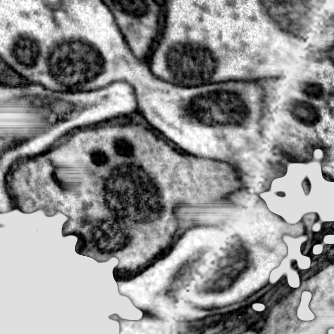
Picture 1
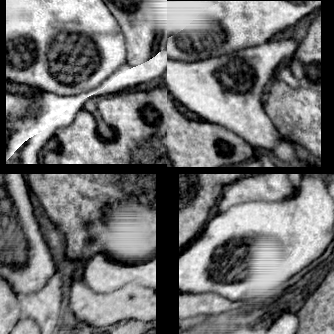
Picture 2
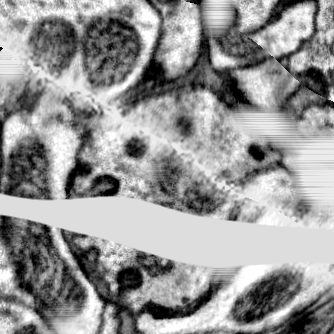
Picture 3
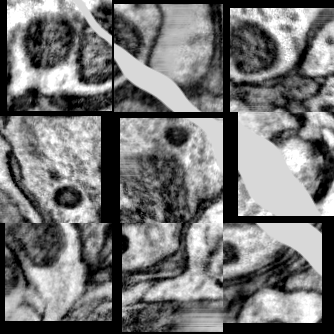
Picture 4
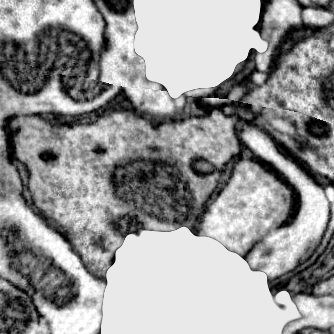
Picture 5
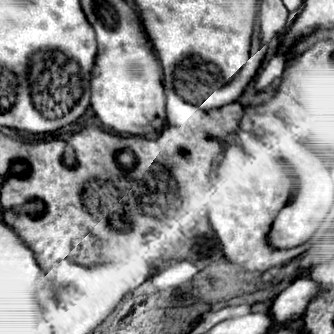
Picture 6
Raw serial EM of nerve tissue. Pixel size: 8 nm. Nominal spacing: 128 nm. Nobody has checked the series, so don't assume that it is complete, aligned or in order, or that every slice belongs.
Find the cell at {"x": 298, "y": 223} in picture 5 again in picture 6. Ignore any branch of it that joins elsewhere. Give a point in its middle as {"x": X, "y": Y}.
{"x": 298, "y": 221}

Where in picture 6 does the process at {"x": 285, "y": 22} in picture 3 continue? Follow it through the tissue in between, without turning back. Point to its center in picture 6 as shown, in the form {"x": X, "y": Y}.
{"x": 273, "y": 14}

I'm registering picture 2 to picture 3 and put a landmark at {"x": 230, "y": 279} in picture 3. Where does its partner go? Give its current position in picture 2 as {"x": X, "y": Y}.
{"x": 217, "y": 234}

